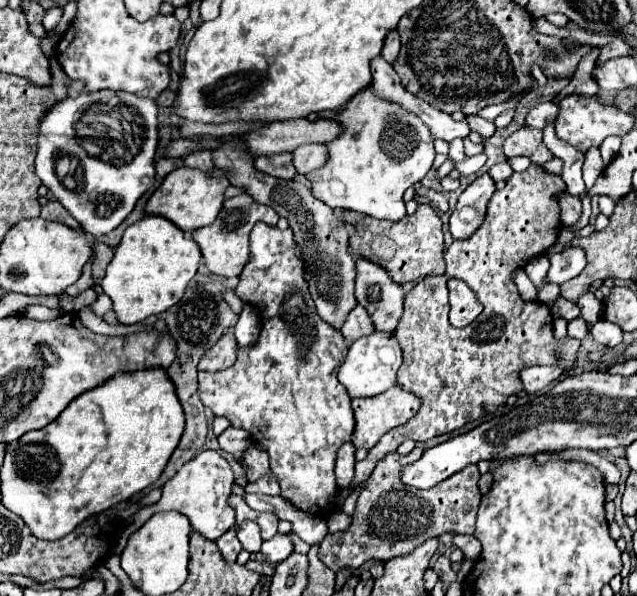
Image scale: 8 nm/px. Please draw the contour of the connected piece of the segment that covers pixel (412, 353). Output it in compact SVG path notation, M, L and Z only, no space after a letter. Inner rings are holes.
M531 165L523 173L513 173L507 179L507 185L501 191L495 191L493 197L489 199L483 225L469 239L453 241L453 245L445 251L445 275L425 277L405 295L401 323L397 323L397 329L395 329L395 337L403 351L403 363L397 371L397 385L417 395L421 399L421 407L413 419L385 433L379 439L379 443L369 451L369 455L363 461L355 463L355 477L347 489L337 491L337 495L333 497L333 511L339 511L343 501L349 495L349 489L357 489L361 483L365 483L367 477L373 473L375 463L387 453L395 451L405 439L427 441L437 435L455 431L463 427L467 421L493 415L501 405L505 405L509 395L515 395L523 389L519 371L525 367L531 367L531 365L555 365L561 369L571 367L581 343L569 337L563 341L555 341L553 317L551 317L549 307L545 303L525 303L519 297L517 287L513 283L513 273L517 269L523 269L529 261L547 253L551 245L555 245L559 229L561 229L559 205L557 205L557 191L561 189L565 189L563 179L559 175L547 173L541 165ZM452 278L463 279L477 293L477 297L483 299L483 305L485 305L485 311L465 329L453 327L447 319L449 315L447 281ZM557 351L561 353L561 359L555 357Z

